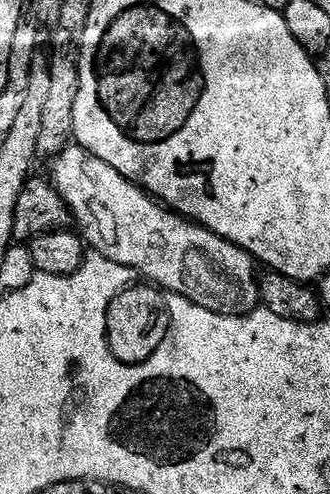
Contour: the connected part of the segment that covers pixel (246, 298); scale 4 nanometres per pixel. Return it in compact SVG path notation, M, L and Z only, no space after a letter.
M71 144L60 151L58 157L53 159L52 166L53 184L66 201L76 226L78 222L77 229L91 251L99 250L108 261L143 274L147 283L171 295L174 293L174 296L187 298L200 308L208 308L208 312L241 318L243 314L252 313L259 305L260 282L256 274L254 278L256 260L247 250L241 250L236 244L216 236L211 230L205 230L197 222L183 218L181 214L175 214L173 210L159 204L142 187L120 176L120 172L104 164L104 160L96 160L96 156L92 156L80 145Z

